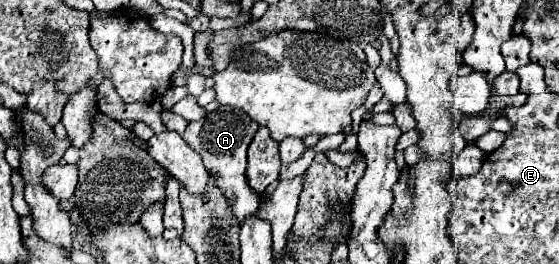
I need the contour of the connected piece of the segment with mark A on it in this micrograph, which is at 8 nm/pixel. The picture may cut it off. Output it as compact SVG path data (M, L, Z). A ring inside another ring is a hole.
M220 106L216 112L210 112L204 118L190 122L186 126L186 130L182 132L182 138L186 140L186 144L190 148L198 150L198 154L202 156L206 170L216 176L216 186L220 188L224 198L232 202L232 212L240 226L242 226L244 218L256 214L258 200L260 200L260 196L248 186L246 176L244 176L246 150L256 134L256 130L258 130L258 124L254 120L250 120L246 114L230 116L230 108Z

